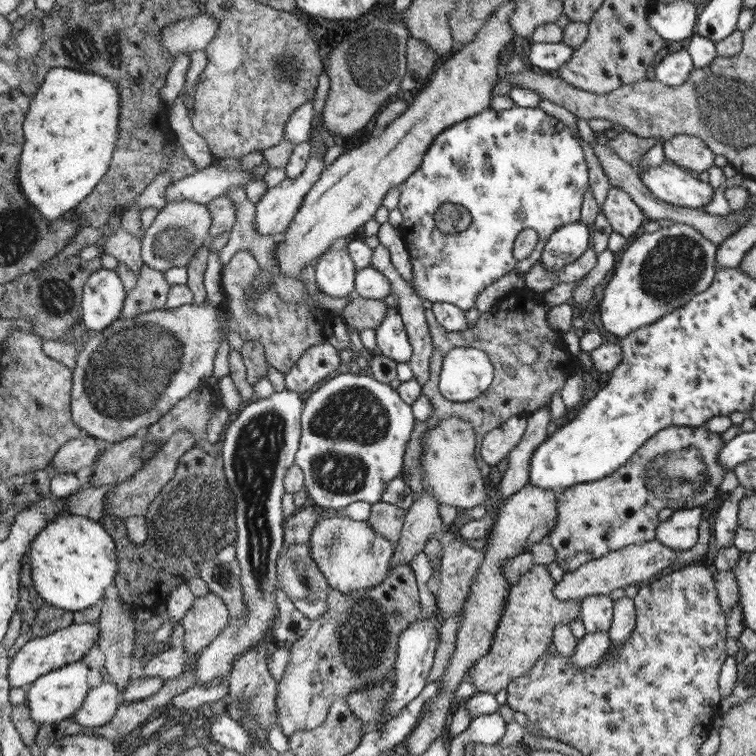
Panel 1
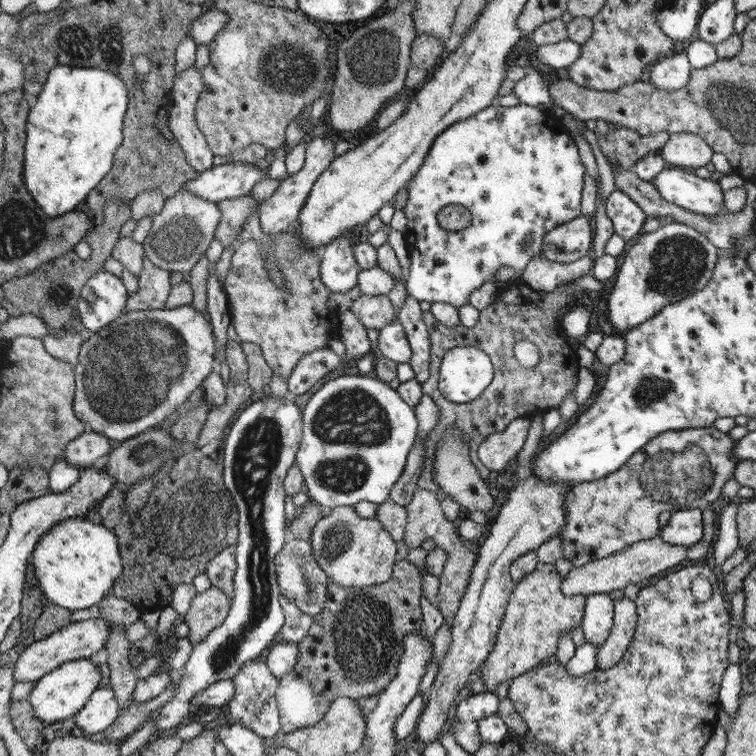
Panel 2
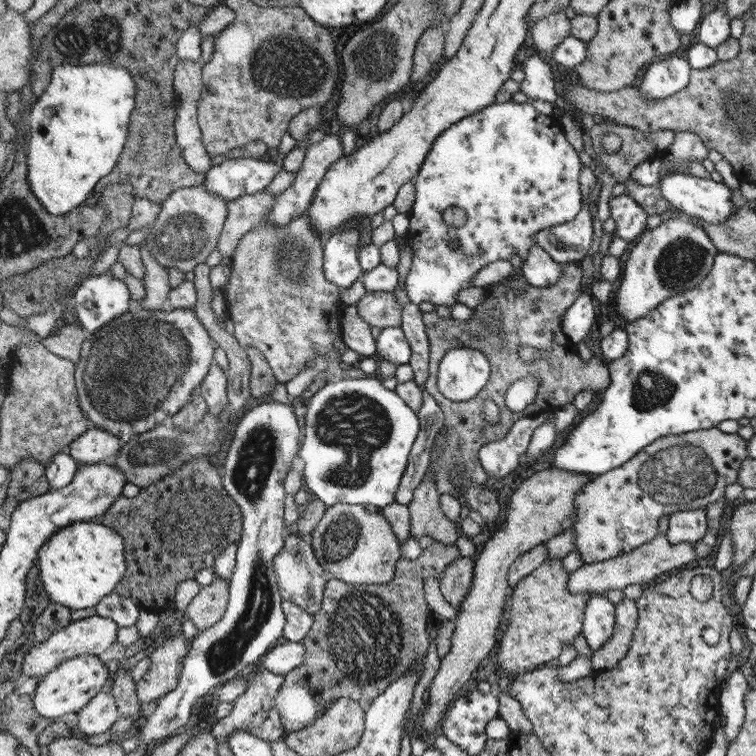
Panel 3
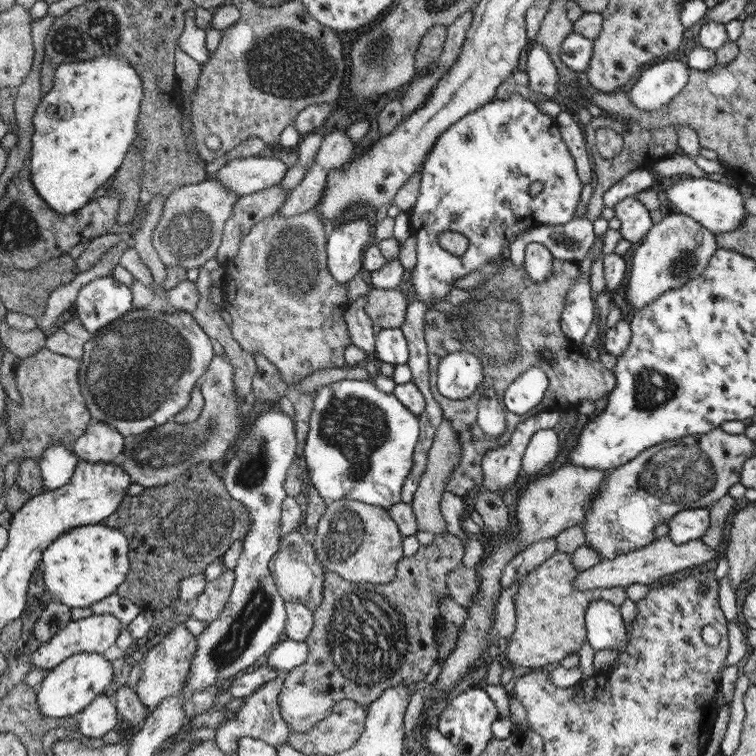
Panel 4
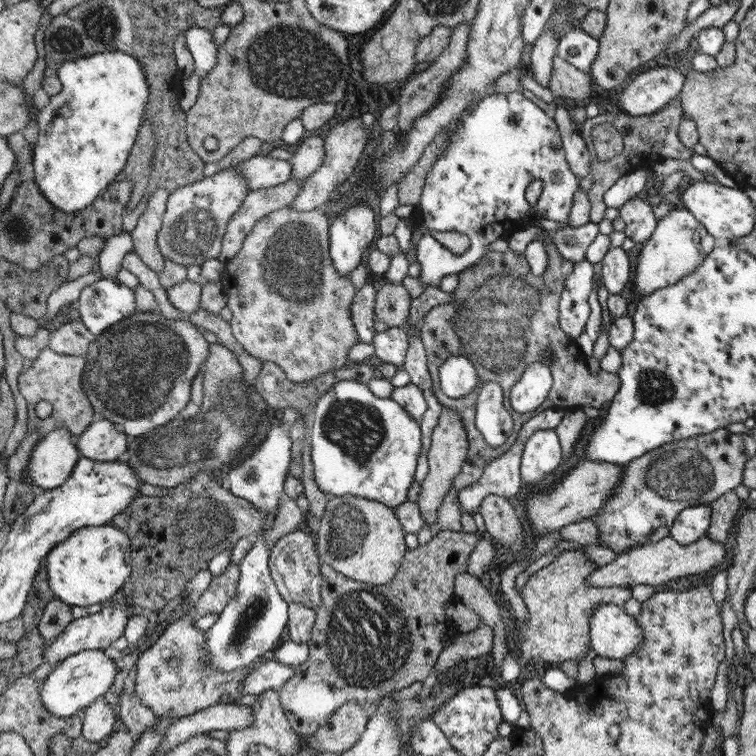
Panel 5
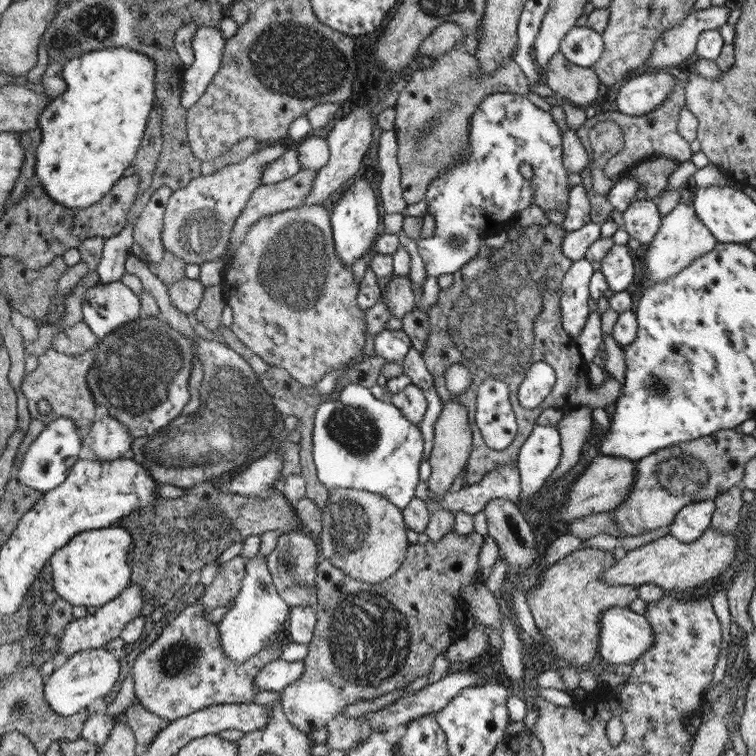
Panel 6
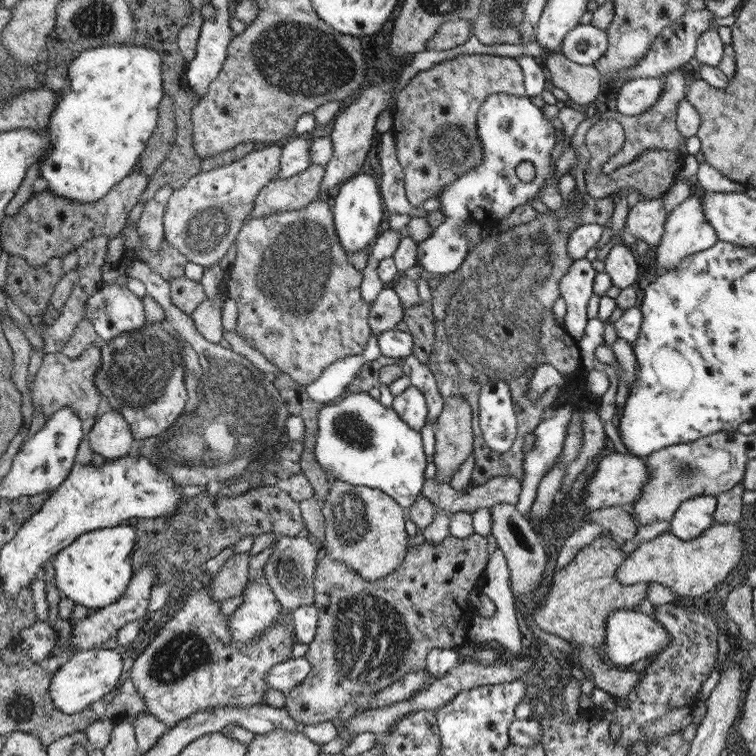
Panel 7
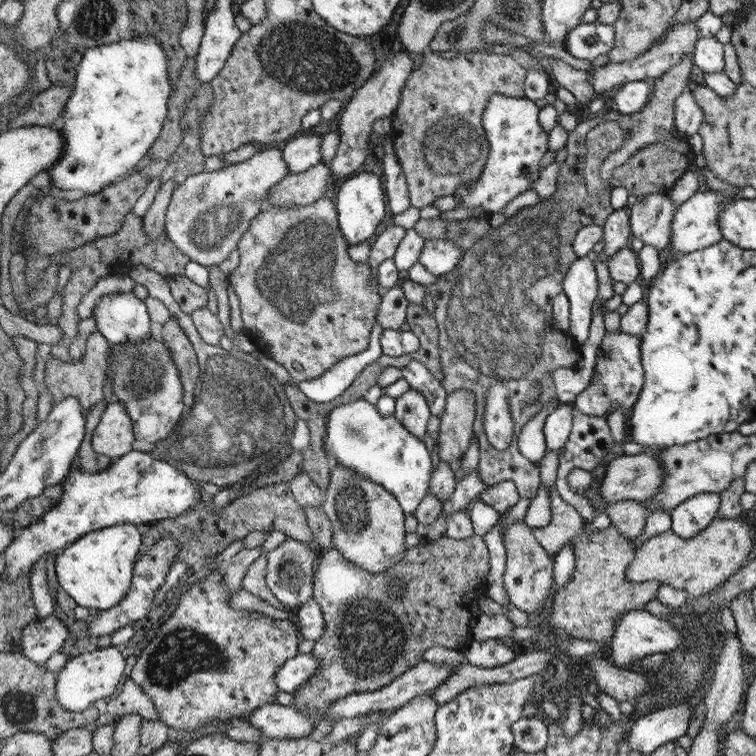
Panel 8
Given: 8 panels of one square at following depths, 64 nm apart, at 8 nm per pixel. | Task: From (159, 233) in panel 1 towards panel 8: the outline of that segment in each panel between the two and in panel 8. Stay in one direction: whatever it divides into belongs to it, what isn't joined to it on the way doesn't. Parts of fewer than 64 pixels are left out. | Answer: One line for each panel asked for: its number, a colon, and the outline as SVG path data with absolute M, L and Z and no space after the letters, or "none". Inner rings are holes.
2: M179 190L175 196L163 202L163 210L151 220L151 230L143 242L143 252L153 264L163 270L189 272L193 264L207 254L211 242L215 240L219 220L221 212L217 204L201 200L189 190Z
3: M205 184L173 190L173 194L169 194L165 202L161 202L161 212L149 228L149 252L167 270L183 270L185 274L193 272L195 266L205 264L207 256L217 250L217 242L227 220L227 202L229 200L219 198L217 192L207 190Z
4: M217 176L207 178L199 184L175 188L165 198L163 214L151 240L161 262L165 266L173 264L191 270L191 268L201 268L205 262L215 258L223 240L223 228L231 218L231 212L235 212L235 202L239 200L239 196L241 194L225 186L223 180Z
5: M239 166L225 168L223 172L205 176L203 180L195 180L171 192L163 214L163 226L157 232L161 254L177 264L183 264L185 268L201 266L207 260L217 260L223 248L227 226L231 218L235 218L235 212L243 208L243 200L249 196L249 192L245 172Z
6: M281 144L255 150L245 160L237 164L227 164L213 174L197 176L183 188L175 190L169 196L163 214L161 242L165 250L171 250L185 264L203 266L205 262L217 262L229 246L231 230L235 228L237 218L243 214L243 208L247 208L255 190L263 184L263 172L283 154L285 148Z
7: M269 146L247 154L239 162L221 166L217 170L199 172L191 176L181 188L173 190L163 214L163 236L189 262L201 268L217 266L227 248L235 244L243 222L251 218L255 198L281 172L281 148Z
8: M275 148L271 150L263 150L257 152L255 156L251 156L245 162L239 162L235 166L227 166L221 170L213 170L213 172L201 172L195 176L185 178L183 184L175 186L175 192L171 196L167 214L165 214L165 234L167 238L185 254L191 258L191 262L199 262L207 268L217 266L219 262L223 262L231 250L241 248L241 236L251 228L251 222L255 218L261 216L261 212L267 206L267 198L271 194L271 190L281 184L287 176L289 176L289 164L285 162L283 154Z

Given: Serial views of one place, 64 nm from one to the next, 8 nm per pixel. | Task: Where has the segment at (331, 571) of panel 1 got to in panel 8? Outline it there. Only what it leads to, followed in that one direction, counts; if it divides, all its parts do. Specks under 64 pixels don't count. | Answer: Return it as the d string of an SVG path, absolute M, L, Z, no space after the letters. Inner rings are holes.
M335 462L331 464L331 480L327 484L327 490L323 492L323 498L325 498L323 512L329 516L331 526L333 526L333 546L339 554L345 554L347 560L351 560L353 564L369 572L385 572L387 568L395 566L405 556L405 548L403 548L403 536L405 536L403 514L405 512L393 492L363 478L353 468L345 468Z

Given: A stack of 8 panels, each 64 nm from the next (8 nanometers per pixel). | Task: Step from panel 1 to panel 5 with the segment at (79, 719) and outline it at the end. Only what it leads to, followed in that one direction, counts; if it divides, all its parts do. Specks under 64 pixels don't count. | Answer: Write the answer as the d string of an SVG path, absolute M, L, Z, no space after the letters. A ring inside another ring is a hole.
M97 698L89 708L85 708L81 738L93 744L107 738L117 726L119 726L119 720L115 720L109 704L105 704L103 698Z

